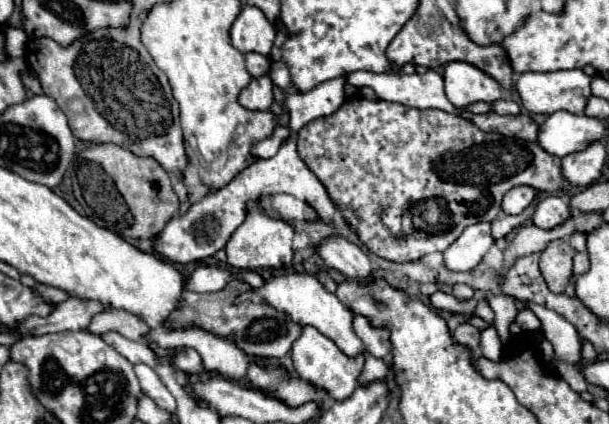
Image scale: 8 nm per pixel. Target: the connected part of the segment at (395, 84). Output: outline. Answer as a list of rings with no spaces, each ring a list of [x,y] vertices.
[[[356,71],[346,79],[350,85],[354,87],[372,87],[376,91],[378,99],[384,101],[396,101],[408,107],[416,107],[416,109],[442,109],[446,113],[452,115],[462,115],[460,107],[454,107],[446,93],[444,93],[444,79],[442,75],[438,75],[436,71],[426,71],[424,75],[404,75],[400,71],[390,71],[390,73],[370,73],[370,71]]]

